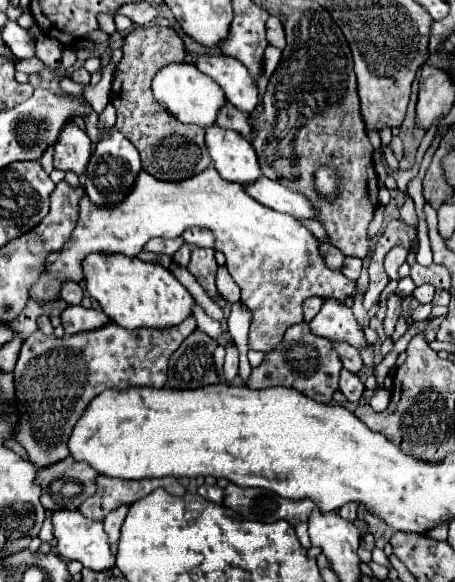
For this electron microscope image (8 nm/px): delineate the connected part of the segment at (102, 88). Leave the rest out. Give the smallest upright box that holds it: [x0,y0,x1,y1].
[84,49,122,115]

